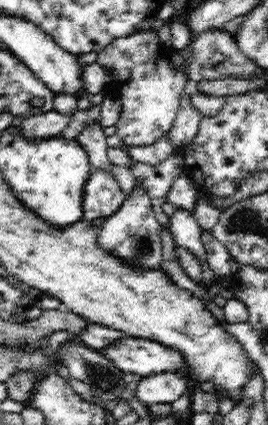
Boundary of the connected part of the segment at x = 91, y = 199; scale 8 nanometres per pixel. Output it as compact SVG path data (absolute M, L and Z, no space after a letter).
M93 169L84 194L83 218L90 222L111 216L125 202L123 189L111 173Z

